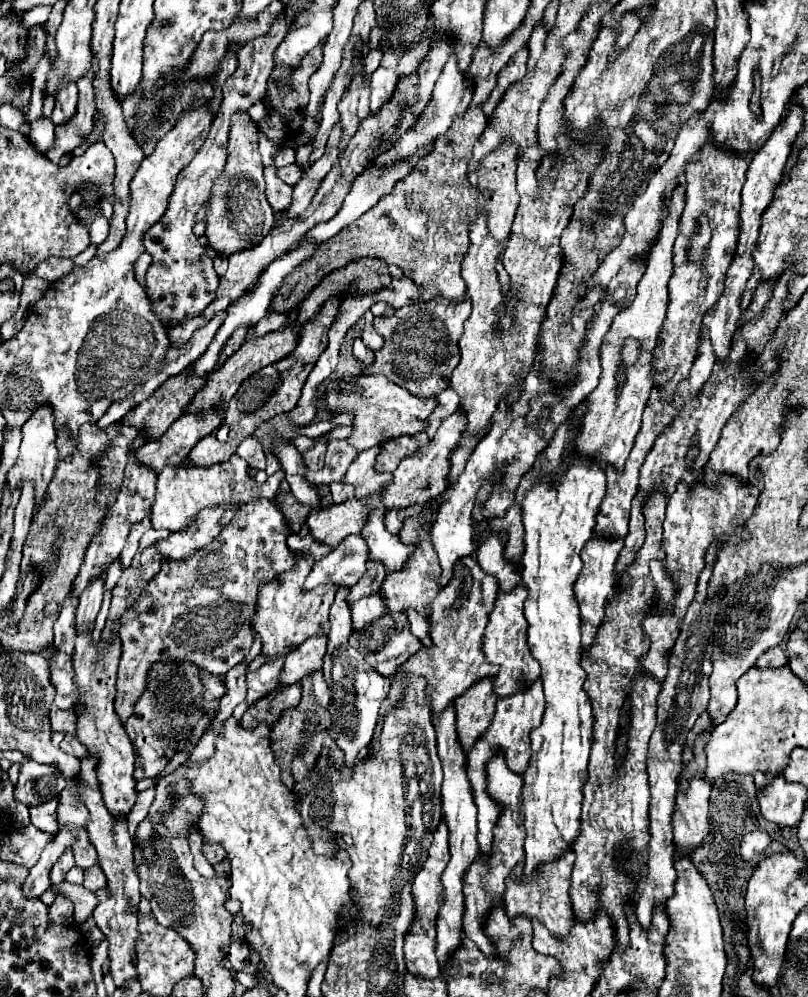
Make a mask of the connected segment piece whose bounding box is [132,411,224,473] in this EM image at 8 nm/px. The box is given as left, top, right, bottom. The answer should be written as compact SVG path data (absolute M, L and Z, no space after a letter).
M224 411L202 413L200 417L182 415L170 425L170 429L158 441L144 443L136 449L132 457L136 457L140 465L148 465L156 473L160 473L164 467L176 467L188 457L190 449L202 437L206 437L220 425L222 419Z

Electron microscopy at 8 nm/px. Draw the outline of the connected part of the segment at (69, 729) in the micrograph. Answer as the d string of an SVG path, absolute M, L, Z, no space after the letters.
M52 707L50 709L50 723L52 723L52 731L62 731L62 733L76 735L74 711L62 711L58 707Z

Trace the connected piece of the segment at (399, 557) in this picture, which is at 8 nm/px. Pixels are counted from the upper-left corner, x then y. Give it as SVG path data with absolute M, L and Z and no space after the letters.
M372 501L372 517L364 527L362 537L368 543L368 557L384 563L388 571L400 569L400 565L408 559L408 553L412 553L412 545L404 545L398 535L386 531L384 509L380 509L376 501Z

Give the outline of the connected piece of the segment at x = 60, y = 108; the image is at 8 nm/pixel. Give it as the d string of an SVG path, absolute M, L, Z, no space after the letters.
M64 81L64 85L60 85L60 91L56 95L56 107L52 111L52 121L56 125L62 125L64 121L68 121L68 117L76 113L76 101L78 101L78 87L72 81Z

